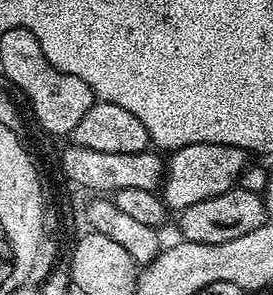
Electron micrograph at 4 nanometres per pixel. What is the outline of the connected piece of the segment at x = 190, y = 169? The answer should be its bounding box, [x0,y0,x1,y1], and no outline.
[162,143,249,211]

